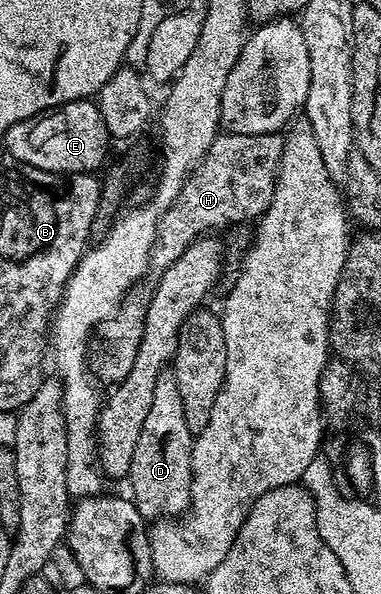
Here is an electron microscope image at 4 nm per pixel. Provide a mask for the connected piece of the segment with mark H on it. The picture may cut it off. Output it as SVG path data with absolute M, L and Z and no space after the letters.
M219 133L208 148L206 157L190 172L174 203L158 222L158 235L150 247L150 270L155 275L167 268L200 237L237 222L261 218L268 208L278 183L278 165L282 159L283 135Z

